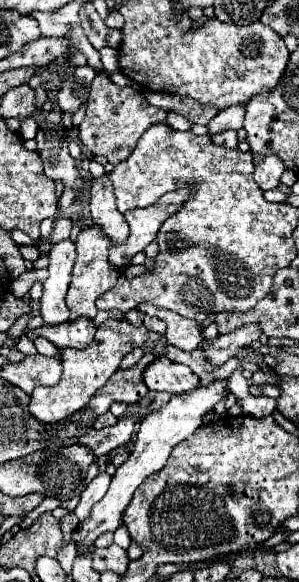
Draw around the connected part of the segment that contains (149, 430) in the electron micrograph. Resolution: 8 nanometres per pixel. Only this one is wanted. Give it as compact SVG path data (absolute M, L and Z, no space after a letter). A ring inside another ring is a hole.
M214 381L212 385L204 387L196 387L190 393L182 393L182 395L172 395L170 403L164 405L158 411L148 413L142 421L140 421L140 429L136 435L136 443L130 451L130 457L126 459L126 463L122 467L116 469L116 475L112 477L112 483L106 491L106 495L92 507L90 515L86 521L82 521L76 527L76 541L80 545L80 555L86 555L90 547L94 547L94 541L104 535L104 533L114 533L120 525L122 525L122 515L128 507L128 501L132 501L134 491L142 485L142 481L150 475L154 475L156 471L160 471L164 467L164 463L170 457L170 451L176 443L188 439L192 435L192 431L196 431L202 425L202 417L206 411L214 409L214 405L224 397L224 389L226 389L226 381Z

